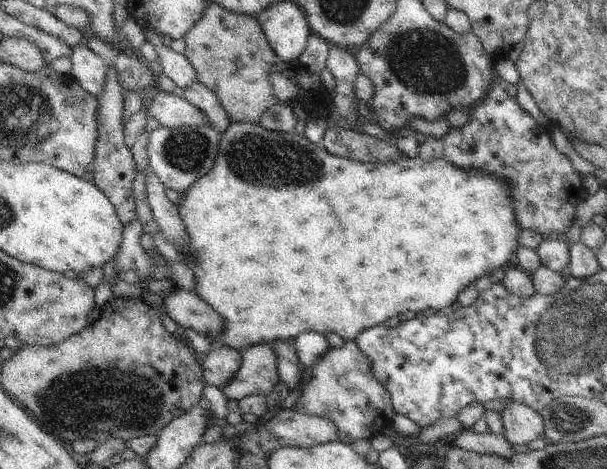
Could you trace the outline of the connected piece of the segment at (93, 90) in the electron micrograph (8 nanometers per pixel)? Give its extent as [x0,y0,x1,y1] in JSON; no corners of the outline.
[71,43,107,96]

